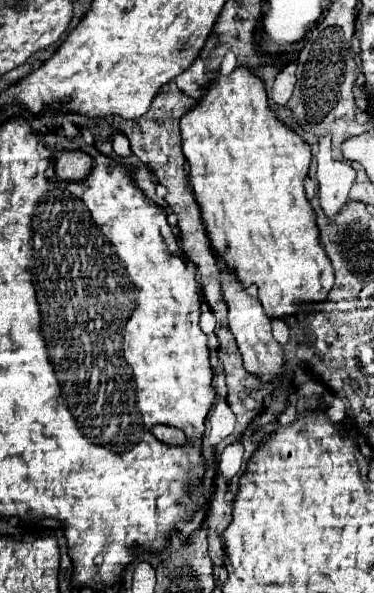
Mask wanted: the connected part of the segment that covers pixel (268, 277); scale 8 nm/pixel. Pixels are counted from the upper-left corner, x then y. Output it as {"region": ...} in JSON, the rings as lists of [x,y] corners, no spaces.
{"region":[[[246,67],[234,69],[228,77],[216,75],[216,81],[210,83],[206,97],[182,117],[180,129],[182,151],[190,165],[194,197],[218,259],[236,273],[242,287],[258,287],[258,299],[270,319],[302,314],[306,311],[301,305],[326,301],[334,285],[334,269],[322,249],[316,217],[304,193],[304,181],[312,159],[310,145],[274,117],[264,83]]]}

